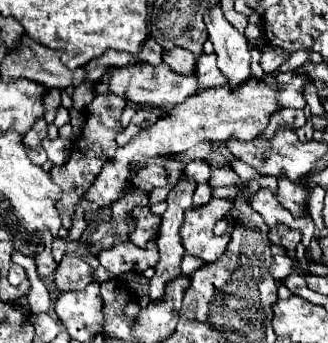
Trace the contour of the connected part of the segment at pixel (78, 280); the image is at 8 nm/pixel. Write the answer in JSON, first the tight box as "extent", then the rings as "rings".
{"extent":[53,253,95,291],"rings":[[[65,253],[57,271],[55,271],[55,277],[53,277],[53,283],[57,285],[59,291],[75,291],[75,289],[83,289],[85,285],[93,283],[95,281],[95,269],[85,263],[83,257],[75,255],[75,253]]]}

